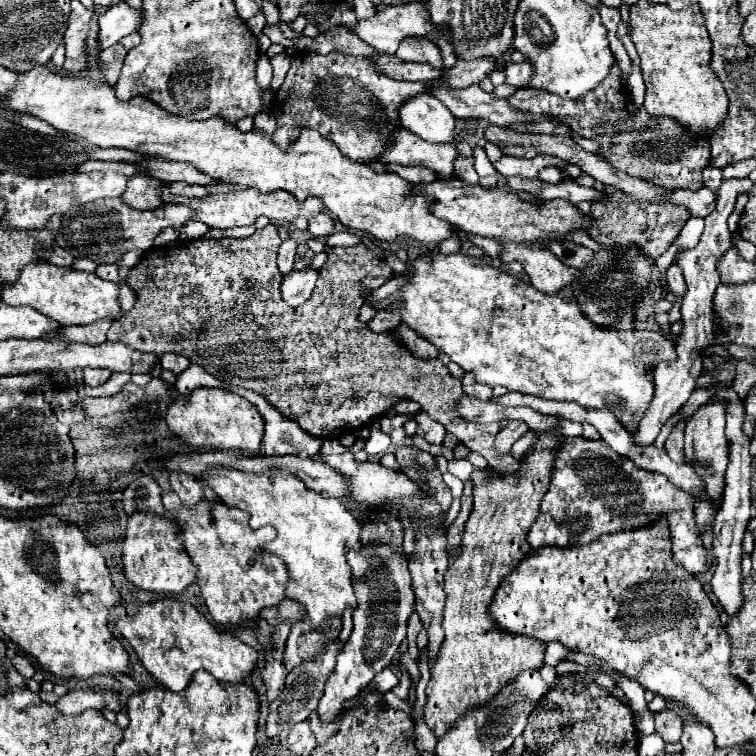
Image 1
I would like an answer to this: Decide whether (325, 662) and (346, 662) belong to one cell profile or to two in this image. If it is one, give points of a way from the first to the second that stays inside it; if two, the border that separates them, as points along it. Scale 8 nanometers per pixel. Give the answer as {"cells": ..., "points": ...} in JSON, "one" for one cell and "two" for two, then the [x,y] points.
{"cells":"two","points":[[317,709],[319,700],[323,696],[325,684],[329,676],[334,672],[336,657],[342,650],[342,646]]}

